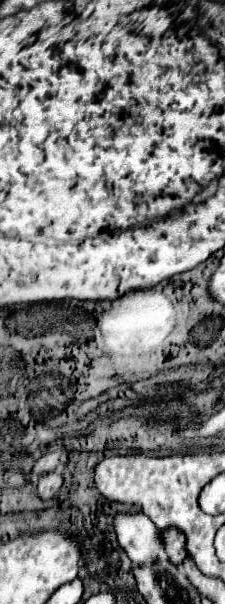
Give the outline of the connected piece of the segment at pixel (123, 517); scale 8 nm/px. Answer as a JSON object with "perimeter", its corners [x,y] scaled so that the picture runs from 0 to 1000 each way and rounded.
{"perimeter":[[[511,851],[502,874],[529,904],[591,934],[644,934],[698,927],[724,917],[716,887],[644,851]]]}

